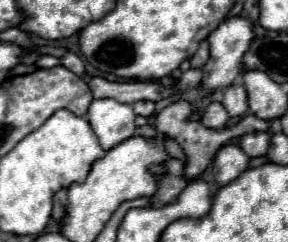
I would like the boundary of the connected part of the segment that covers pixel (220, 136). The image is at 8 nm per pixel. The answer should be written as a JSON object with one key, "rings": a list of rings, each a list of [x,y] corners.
{"rings":[[[180,99],[180,101],[176,101],[176,103],[170,103],[166,109],[162,109],[162,111],[156,115],[156,121],[154,121],[154,127],[156,127],[158,133],[162,133],[162,135],[174,139],[174,141],[184,149],[184,153],[186,153],[184,177],[186,177],[186,179],[196,179],[196,177],[212,163],[216,151],[218,151],[224,143],[228,143],[228,141],[232,141],[232,139],[236,139],[236,137],[242,137],[244,133],[268,131],[268,129],[270,129],[268,121],[258,119],[258,117],[252,115],[252,113],[248,113],[238,125],[228,127],[228,129],[222,129],[222,131],[208,129],[208,127],[204,127],[200,121],[188,121],[188,119],[186,119],[188,115],[190,115],[190,103],[184,101],[184,99]]]}

